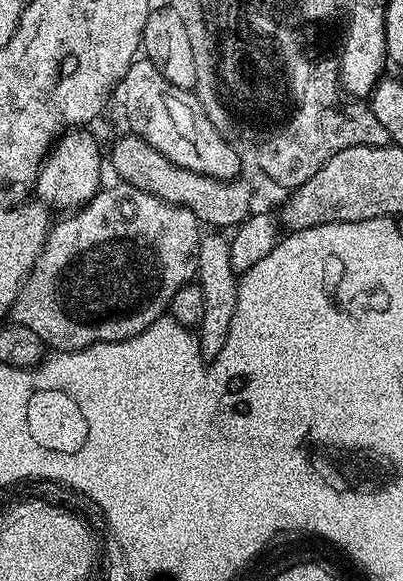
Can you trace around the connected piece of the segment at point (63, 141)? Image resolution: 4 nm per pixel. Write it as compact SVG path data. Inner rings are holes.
M89 128L66 129L46 154L35 183L36 197L44 202L46 207L54 211L57 209L65 210L61 212L73 212L90 202L97 195L97 191L102 189L103 146L101 150L91 131Z

